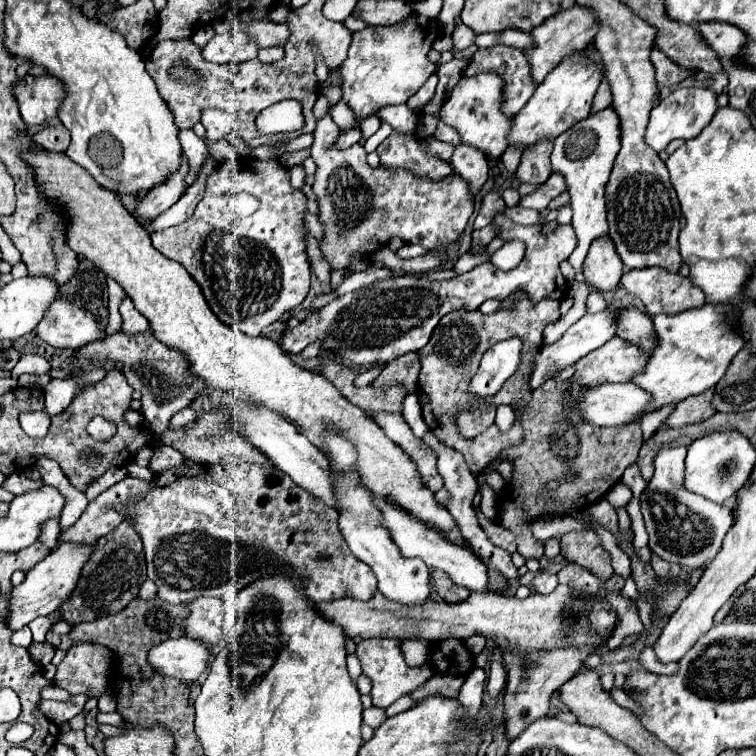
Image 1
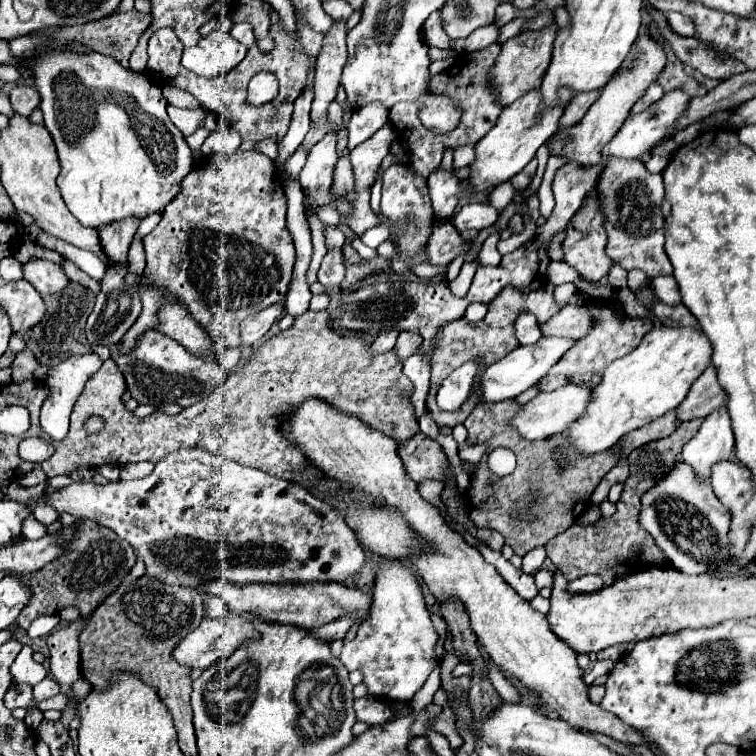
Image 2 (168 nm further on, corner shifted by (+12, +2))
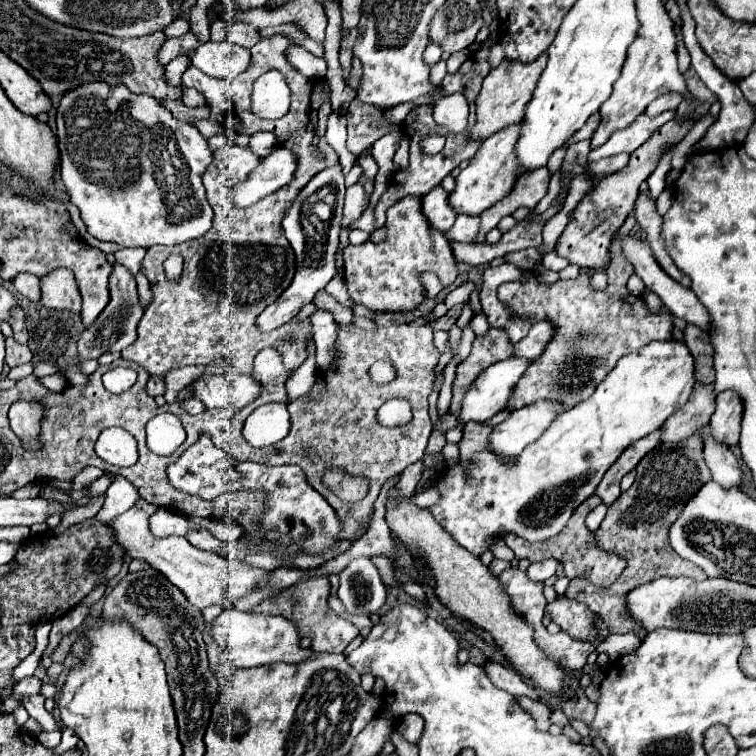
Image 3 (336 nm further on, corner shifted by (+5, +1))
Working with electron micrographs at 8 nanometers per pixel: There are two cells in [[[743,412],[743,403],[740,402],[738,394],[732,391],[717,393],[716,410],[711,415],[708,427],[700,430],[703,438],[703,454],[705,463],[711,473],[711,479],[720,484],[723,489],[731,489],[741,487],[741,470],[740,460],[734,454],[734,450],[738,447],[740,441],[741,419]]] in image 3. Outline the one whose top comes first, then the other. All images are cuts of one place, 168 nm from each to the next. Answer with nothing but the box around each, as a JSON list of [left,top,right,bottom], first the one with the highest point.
[[708,391,743,450],[700,427,743,489]]

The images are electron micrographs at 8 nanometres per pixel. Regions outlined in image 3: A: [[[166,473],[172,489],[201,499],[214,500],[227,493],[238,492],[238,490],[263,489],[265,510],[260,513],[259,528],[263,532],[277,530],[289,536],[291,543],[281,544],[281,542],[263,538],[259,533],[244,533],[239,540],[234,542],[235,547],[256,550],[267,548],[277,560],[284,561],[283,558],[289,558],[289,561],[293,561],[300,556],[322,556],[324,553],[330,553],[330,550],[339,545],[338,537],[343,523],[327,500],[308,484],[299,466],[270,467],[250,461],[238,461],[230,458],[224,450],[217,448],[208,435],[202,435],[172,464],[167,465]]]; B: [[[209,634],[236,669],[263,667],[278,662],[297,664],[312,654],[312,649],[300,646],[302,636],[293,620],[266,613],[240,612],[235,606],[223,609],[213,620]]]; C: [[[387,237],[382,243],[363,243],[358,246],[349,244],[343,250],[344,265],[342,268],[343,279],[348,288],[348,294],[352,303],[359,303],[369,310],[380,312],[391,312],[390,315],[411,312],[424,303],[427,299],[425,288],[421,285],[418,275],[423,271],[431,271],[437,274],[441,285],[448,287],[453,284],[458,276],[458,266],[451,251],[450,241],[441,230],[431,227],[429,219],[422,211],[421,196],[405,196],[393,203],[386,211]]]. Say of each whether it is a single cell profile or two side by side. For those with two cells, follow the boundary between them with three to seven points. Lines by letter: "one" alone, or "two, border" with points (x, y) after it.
A: one
B: one
C: one

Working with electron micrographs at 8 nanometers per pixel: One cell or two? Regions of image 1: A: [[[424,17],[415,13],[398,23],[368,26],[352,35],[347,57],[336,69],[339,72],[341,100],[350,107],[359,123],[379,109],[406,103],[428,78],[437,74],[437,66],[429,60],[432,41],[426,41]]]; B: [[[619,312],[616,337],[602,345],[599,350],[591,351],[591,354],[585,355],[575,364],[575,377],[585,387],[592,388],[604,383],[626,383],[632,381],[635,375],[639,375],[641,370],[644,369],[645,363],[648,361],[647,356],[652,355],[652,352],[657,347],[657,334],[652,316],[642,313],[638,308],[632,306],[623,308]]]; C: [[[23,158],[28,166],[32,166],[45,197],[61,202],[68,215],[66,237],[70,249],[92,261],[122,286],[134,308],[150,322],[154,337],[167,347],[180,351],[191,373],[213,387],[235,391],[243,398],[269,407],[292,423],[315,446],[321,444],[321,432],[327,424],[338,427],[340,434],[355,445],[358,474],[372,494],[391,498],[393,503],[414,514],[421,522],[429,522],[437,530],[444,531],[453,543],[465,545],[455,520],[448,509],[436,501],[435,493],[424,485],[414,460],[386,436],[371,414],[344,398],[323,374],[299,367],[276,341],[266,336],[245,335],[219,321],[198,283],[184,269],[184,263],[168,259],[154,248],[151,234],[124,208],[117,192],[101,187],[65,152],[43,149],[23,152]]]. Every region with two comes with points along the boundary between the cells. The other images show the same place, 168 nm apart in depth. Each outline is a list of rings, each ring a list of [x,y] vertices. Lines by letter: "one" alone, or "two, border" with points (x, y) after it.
A: one
B: two, border (616, 337), (621, 337), (631, 342), (646, 356)
C: one

